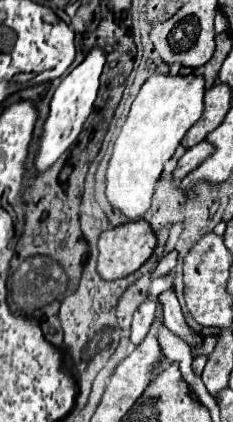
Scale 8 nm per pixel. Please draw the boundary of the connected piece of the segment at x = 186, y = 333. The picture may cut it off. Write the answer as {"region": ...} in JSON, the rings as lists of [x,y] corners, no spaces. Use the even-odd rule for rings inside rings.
{"region":[[[167,289],[157,299],[159,299],[161,307],[163,307],[163,323],[165,323],[165,327],[171,329],[181,339],[185,339],[191,347],[197,347],[197,343],[201,343],[201,337],[187,327],[187,323],[183,319],[183,313],[181,313],[181,307],[179,307],[179,301],[175,297],[175,291]]]}

